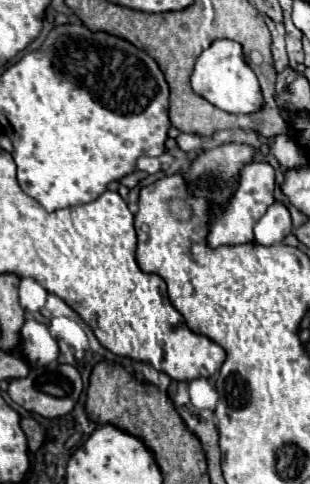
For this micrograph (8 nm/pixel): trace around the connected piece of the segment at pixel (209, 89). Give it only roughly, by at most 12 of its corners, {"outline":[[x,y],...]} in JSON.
{"outline":[[216,40],[200,54],[192,90],[224,112],[264,106],[242,46]]}

